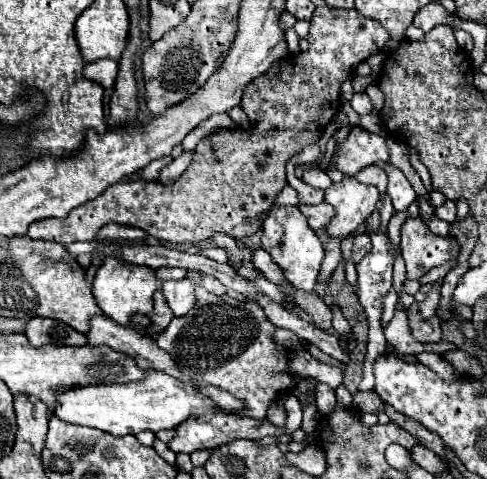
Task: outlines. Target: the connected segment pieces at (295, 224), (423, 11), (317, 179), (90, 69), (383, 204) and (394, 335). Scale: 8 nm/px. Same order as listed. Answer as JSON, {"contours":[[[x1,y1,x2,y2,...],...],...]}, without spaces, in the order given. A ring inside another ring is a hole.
{"contours":[[[274,205,268,211,268,217,264,219,264,225,262,225,262,249,270,253,272,261,284,271,284,277,294,285,294,289,304,293,312,291,324,259,324,249,298,207]],[[432,1,432,3,424,5,424,7,420,7,420,11,416,13,412,25,420,27,424,33,428,33,430,29,434,29,440,23,446,23,446,11,438,3],[442,15,444,15,444,21,442,21]],[[306,169,302,175,302,181,318,189,328,189,332,185,332,179,326,175,326,171,320,171,320,169]],[[112,59,86,63,82,75,94,83,100,83,102,87,114,87,114,81,118,75,118,63]],[[382,195,382,199,380,199,380,217,382,217,382,227,388,225,388,221,390,221,392,215,394,215,394,207,392,207,392,203,390,203,390,197,388,197,388,195]],[[400,300,396,304,392,321,388,323,388,327,384,327,384,335,386,335,386,341,402,355,412,355,420,351,443,354,457,348,454,344,443,340,438,343,418,343,408,325,408,311,403,308]]]}

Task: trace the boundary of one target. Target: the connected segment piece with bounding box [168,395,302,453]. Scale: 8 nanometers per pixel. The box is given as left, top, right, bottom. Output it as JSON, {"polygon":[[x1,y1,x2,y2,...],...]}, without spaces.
{"polygon":[[288,395,288,419,284,427,276,427,272,425,268,419,246,419,246,417,238,417,238,415,230,415,230,413,210,413,210,415,202,415,202,419,186,419,186,423,182,423,182,427,176,427,176,435,174,439,168,443,168,447,174,453,192,453,198,449,214,449,226,443,232,443,234,439,260,439,266,435,292,435,302,423,302,407,298,403,298,399,294,395]]}

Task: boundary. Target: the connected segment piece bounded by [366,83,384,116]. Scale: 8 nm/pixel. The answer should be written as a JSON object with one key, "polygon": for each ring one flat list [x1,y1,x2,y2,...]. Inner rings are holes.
{"polygon":[[375,83,367,87,366,93,373,103,374,110,372,111,372,115,379,115,379,111,381,111,384,104,384,95]]}

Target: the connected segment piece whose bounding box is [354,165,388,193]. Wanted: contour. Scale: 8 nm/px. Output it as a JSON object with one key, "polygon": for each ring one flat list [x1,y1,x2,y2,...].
{"polygon":[[370,165,370,167,362,169,362,171,358,171,354,177,358,177,360,183,374,185,380,193,386,191,386,181,388,181,388,177,386,177,386,173,384,173,382,169,378,169,376,165]]}

